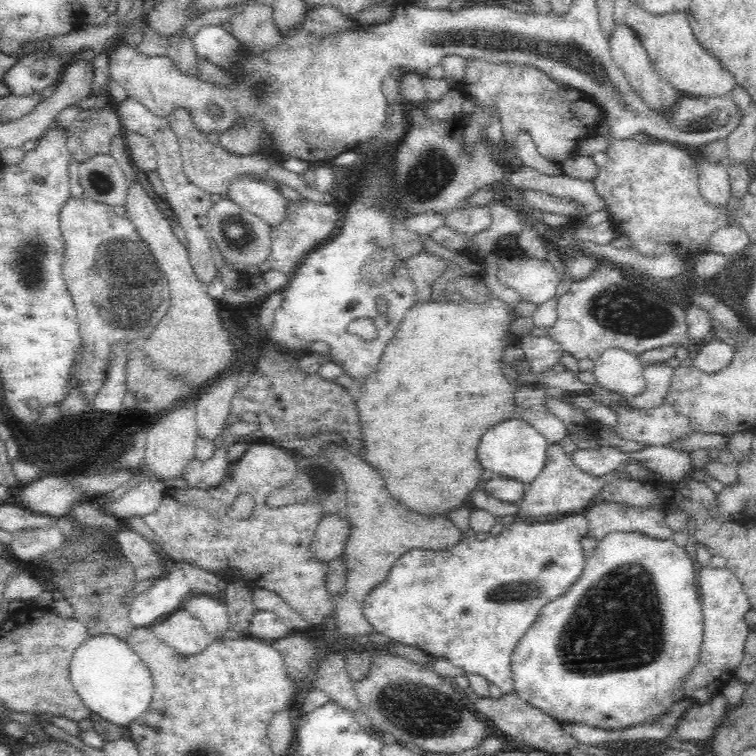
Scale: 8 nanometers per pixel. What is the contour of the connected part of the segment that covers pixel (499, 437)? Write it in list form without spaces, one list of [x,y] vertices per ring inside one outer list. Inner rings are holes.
[[[506,418],[482,434],[476,454],[478,454],[478,464],[484,470],[492,470],[496,476],[506,476],[530,484],[544,470],[548,448],[550,448],[548,440],[534,426],[530,426],[520,418]]]

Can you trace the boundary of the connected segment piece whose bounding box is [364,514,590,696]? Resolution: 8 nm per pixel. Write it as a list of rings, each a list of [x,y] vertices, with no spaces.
[[[584,514],[566,516],[554,522],[524,524],[518,520],[504,526],[498,536],[478,542],[474,532],[450,552],[406,552],[390,570],[390,576],[368,594],[364,602],[364,618],[374,634],[382,634],[392,642],[416,648],[428,656],[448,658],[466,676],[482,676],[494,684],[504,696],[516,690],[512,674],[512,656],[522,638],[534,628],[542,608],[566,594],[582,580],[588,556],[582,552],[582,538],[590,536],[588,518]]]

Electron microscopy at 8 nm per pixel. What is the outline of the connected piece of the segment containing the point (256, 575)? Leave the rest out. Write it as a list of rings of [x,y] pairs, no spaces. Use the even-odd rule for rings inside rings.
[[[268,442],[252,446],[234,470],[234,478],[224,480],[218,488],[202,490],[190,488],[184,494],[170,492],[164,496],[160,508],[154,514],[144,516],[150,530],[160,540],[164,554],[172,560],[192,560],[204,568],[224,570],[232,578],[232,570],[238,566],[250,588],[268,588],[282,596],[282,600],[294,608],[294,614],[306,620],[310,626],[328,622],[332,616],[334,600],[324,590],[326,564],[310,558],[308,544],[322,520],[318,506],[292,504],[282,508],[270,508],[266,500],[274,488],[282,488],[292,480],[294,460],[288,450],[276,448]],[[238,494],[252,498],[252,514],[244,518],[230,516],[230,510]]]

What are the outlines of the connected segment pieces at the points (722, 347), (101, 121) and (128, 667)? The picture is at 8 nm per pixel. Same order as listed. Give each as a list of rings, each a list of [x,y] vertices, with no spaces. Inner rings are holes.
[[[712,336],[704,344],[700,344],[700,350],[698,350],[696,358],[692,360],[692,366],[698,368],[700,372],[716,374],[718,370],[722,370],[730,364],[736,350],[738,350],[736,346],[732,346],[728,342],[722,342],[720,338]]]
[[[112,104],[104,108],[82,110],[70,128],[66,128],[66,148],[70,158],[76,162],[84,162],[92,156],[110,154],[110,146],[114,136],[124,132],[120,114]]]
[[[100,634],[88,638],[70,658],[70,682],[76,694],[92,712],[118,726],[126,726],[148,710],[154,686],[146,662],[142,662],[126,644],[128,642],[122,642],[116,636]]]

